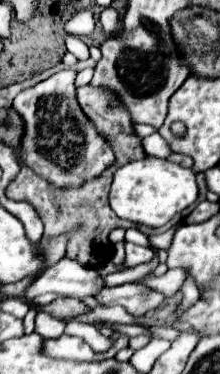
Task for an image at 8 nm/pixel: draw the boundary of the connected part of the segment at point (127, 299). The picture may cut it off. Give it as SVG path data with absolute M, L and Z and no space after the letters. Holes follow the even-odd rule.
M125 283L117 287L103 287L95 299L101 305L123 305L131 315L145 315L151 309L157 309L163 303L163 295L139 283ZM141 293L149 293L149 297L141 297Z

